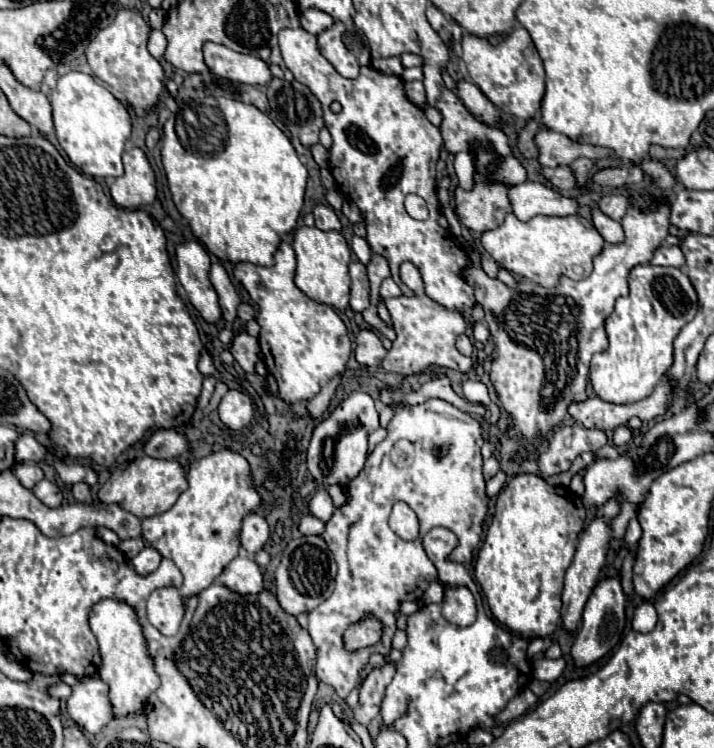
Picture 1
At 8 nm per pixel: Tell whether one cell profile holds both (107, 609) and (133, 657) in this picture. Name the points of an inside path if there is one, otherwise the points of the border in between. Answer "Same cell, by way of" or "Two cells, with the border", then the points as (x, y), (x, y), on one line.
Same cell, by way of (118, 633)

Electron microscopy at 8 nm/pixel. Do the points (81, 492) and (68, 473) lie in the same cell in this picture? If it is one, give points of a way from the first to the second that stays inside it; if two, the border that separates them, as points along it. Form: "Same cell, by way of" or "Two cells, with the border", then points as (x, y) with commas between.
Two cells, with the border (72, 485), (79, 482), (85, 482), (85, 484), (88, 484), (90, 487)

